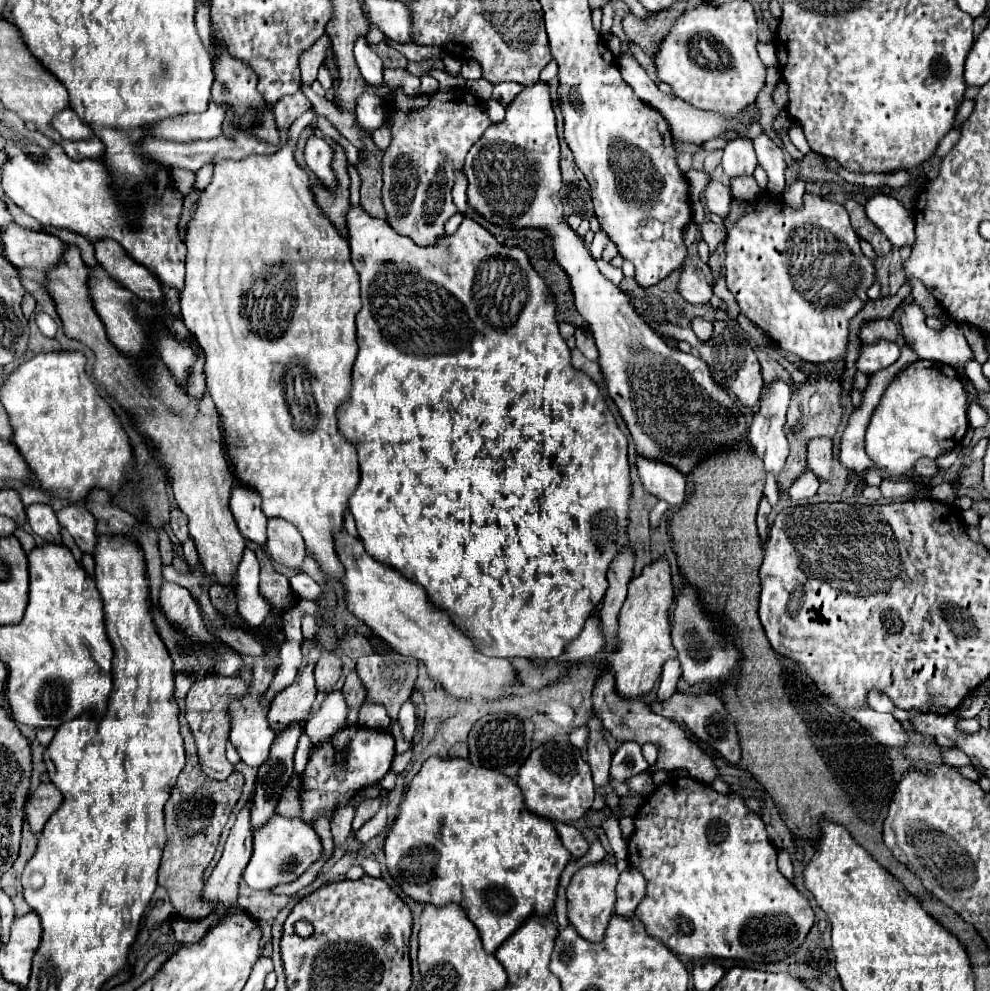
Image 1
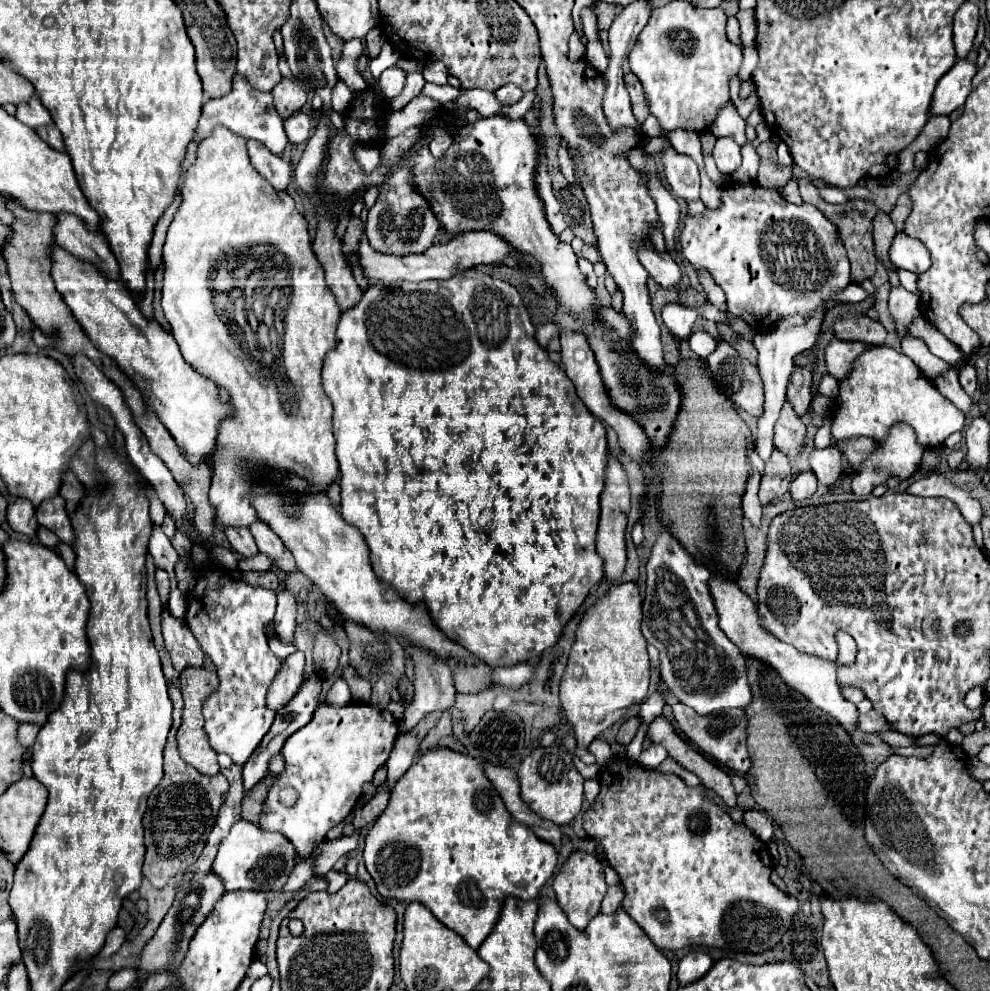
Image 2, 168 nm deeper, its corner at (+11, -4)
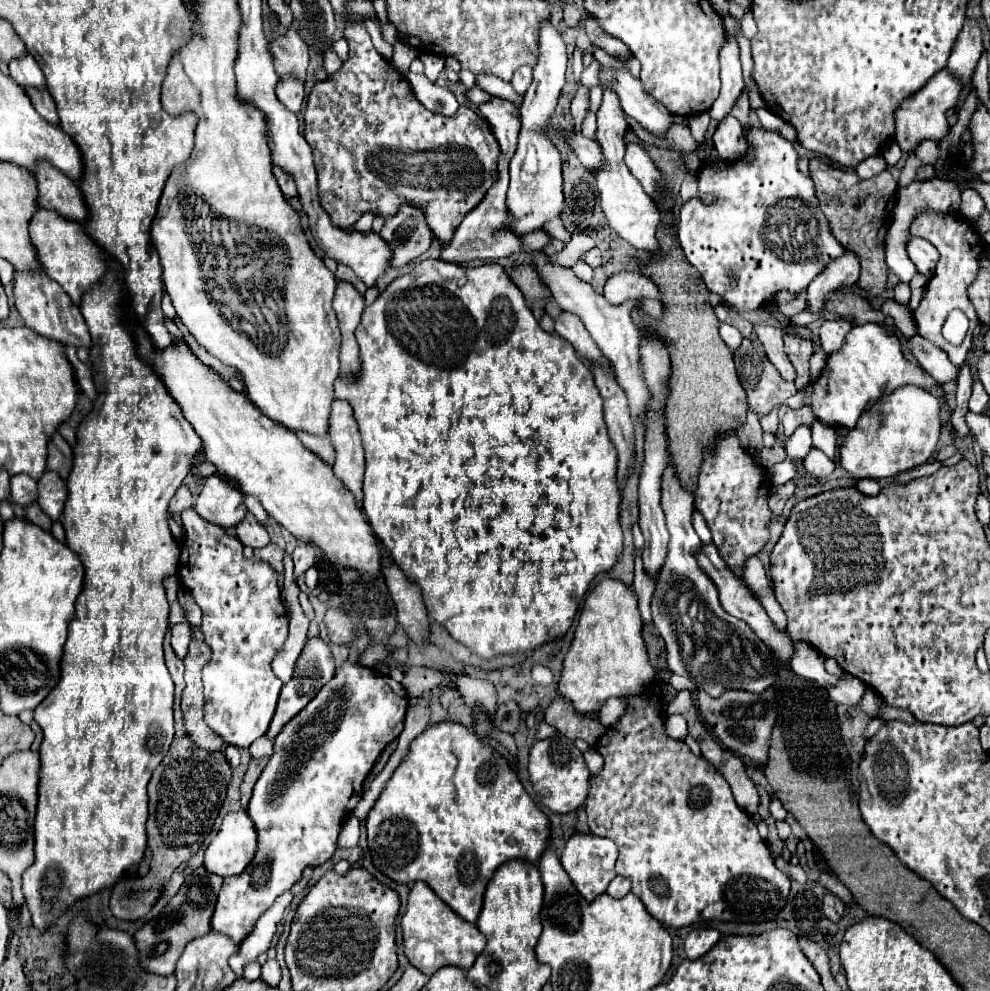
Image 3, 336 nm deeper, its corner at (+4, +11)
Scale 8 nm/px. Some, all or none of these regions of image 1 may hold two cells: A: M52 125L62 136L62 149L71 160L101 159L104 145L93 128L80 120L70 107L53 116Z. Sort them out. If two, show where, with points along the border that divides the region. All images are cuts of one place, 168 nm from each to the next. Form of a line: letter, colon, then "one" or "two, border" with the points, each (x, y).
A: two, border (95, 136), (86, 139), (63, 139)

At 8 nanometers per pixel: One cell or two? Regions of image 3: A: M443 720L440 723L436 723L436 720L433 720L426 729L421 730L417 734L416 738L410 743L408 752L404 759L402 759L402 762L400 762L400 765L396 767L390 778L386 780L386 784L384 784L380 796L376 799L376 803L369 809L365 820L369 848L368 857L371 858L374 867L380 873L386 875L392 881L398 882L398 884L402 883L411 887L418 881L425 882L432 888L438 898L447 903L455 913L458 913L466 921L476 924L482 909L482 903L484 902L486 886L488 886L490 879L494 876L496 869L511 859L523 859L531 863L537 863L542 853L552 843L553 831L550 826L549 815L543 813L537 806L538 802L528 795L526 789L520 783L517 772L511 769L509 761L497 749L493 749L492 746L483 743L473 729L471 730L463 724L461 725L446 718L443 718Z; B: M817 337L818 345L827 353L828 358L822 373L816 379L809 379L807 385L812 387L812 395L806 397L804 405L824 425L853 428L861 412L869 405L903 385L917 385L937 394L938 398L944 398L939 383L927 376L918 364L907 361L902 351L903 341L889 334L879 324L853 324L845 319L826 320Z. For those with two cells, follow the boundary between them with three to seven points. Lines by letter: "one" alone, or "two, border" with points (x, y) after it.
A: one
B: two, border (853, 324), (845, 335), (841, 346), (827, 354)

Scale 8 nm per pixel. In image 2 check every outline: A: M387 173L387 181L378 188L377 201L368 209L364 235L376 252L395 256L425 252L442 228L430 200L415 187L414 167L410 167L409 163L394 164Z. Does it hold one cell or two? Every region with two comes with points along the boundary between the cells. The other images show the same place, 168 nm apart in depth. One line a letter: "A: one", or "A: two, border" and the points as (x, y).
A: one

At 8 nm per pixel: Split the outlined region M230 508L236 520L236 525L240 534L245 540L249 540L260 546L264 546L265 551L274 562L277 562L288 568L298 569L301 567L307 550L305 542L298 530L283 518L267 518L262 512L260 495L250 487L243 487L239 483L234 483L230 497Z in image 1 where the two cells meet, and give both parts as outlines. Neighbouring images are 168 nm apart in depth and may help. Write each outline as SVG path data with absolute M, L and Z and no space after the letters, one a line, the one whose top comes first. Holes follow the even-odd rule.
M234 483L230 497L230 508L240 534L260 546L267 542L267 518L262 512L260 495L250 487Z
M280 517L267 520L267 542L264 549L274 562L298 570L307 554L300 532Z

